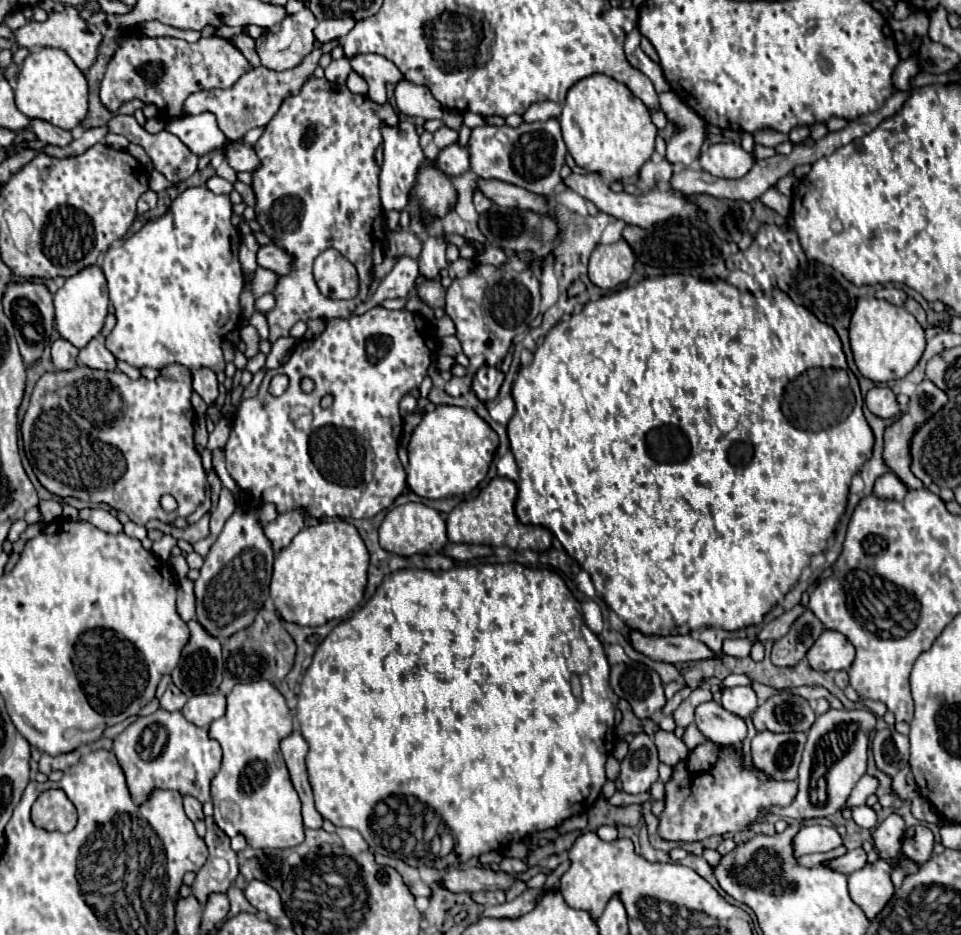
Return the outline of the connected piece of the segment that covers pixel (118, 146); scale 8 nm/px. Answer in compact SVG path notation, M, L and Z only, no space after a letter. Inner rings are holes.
M109 132L108 135L106 135L106 145L110 145L110 147L116 149L116 150L124 150L127 149L130 142L126 137L114 134Z

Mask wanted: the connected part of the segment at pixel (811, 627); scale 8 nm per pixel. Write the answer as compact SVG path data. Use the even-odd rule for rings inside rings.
M806 609L804 615L800 615L794 621L792 629L788 631L788 635L786 635L788 643L782 643L782 639L774 643L772 655L770 655L772 663L778 667L798 665L804 659L806 651L820 637L822 631L824 631L824 625L820 623L820 619L816 619L816 615L810 609ZM780 651L784 651L784 653L780 655Z

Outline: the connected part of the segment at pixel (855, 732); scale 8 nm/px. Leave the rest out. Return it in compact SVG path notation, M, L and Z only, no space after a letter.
M830 709L828 713L818 715L816 723L808 731L808 741L798 771L800 791L788 807L774 809L774 813L778 813L776 817L812 819L812 817L828 817L840 811L852 787L866 773L868 735L874 729L874 725L876 717L868 709L854 709L854 711Z

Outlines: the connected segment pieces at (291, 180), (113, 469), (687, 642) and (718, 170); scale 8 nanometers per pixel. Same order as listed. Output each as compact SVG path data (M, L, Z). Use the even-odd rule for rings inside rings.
M308 77L306 83L304 83L304 87L300 87L300 91L298 91L296 95L290 95L288 99L284 99L284 103L280 105L280 111L274 115L272 123L266 125L262 137L260 137L258 143L254 145L254 151L256 151L256 155L260 157L260 163L262 163L260 169L252 173L252 177L254 177L252 189L254 189L254 193L256 193L256 219L258 219L258 223L262 225L262 231L264 231L278 247L282 247L282 249L286 249L290 255L294 255L294 267L292 267L290 275L280 277L280 281L278 281L278 285L276 285L276 289L274 289L276 307L266 315L266 317L268 317L268 325L270 325L270 341L272 341L272 343L274 343L276 339L280 339L280 337L288 337L288 335L290 335L290 329L292 329L292 325L294 325L296 321L310 321L310 319L324 319L324 317L326 317L326 319L332 319L332 317L350 317L352 311L356 309L356 305L360 305L360 303L366 299L368 287L370 287L370 283L372 283L370 269L372 269L372 265L376 265L378 259L380 259L378 255L376 255L376 259L374 259L374 247L380 243L380 249L382 249L382 241L384 241L384 221L382 221L382 207L380 207L380 197L378 197L378 173L380 173L380 167L378 167L376 161L374 161L374 151L384 143L384 139L382 139L382 125L396 127L396 123L400 123L400 119L398 119L396 109L394 109L390 103L384 103L384 105L372 103L372 99L370 99L368 95L352 93L346 85L328 83L328 79L324 79L324 77L322 77L322 79L318 79L318 77ZM326 249L336 249L336 251L340 251L340 253L356 267L358 279L360 279L360 291L358 291L358 295L356 295L354 299L336 301L336 299L330 299L330 297L326 297L326 295L322 295L322 293L318 291L318 285L316 285L314 275L312 275L312 263L314 263L314 259L316 259L322 251L326 251Z
M78 365L72 371L44 373L40 377L40 381L36 383L36 387L34 387L34 393L30 397L28 411L26 411L24 419L22 419L22 441L24 441L26 457L28 457L30 465L32 465L34 475L42 483L42 487L46 487L50 493L54 493L58 497L74 497L74 499L88 501L88 503L108 503L112 509L124 511L130 517L130 521L134 521L136 525L146 525L150 519L160 519L164 523L172 523L176 517L188 517L204 501L204 487L206 487L206 475L204 475L204 469L202 469L202 461L200 461L200 455L196 453L194 441L192 441L192 435L194 435L194 429L192 429L194 411L192 411L192 405L190 405L190 395L192 395L192 375L182 365L164 367L162 369L162 375L156 381L148 381L144 377L138 379L138 381L132 381L124 373L96 371L96 369L90 369L86 365ZM88 415L110 415L110 423L98 423L96 417L94 419L92 417L88 419ZM166 493L172 495L178 501L178 509L174 513L166 513L160 507L160 497L166 495Z
M638 631L630 633L632 647L644 655L648 655L654 661L664 663L682 663L682 661L708 661L716 659L718 653L714 653L710 647L706 647L702 641L692 639L690 635L674 635L674 637L646 637Z
M736 143L710 145L706 153L700 155L700 165L704 171L722 179L740 179L752 169L752 155L746 153Z

